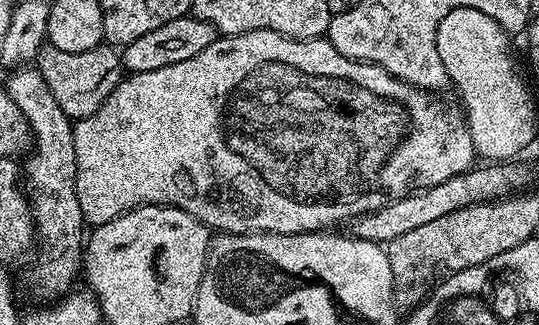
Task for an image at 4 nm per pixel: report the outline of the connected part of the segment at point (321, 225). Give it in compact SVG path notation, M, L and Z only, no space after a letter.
M269 29L246 31L233 37L217 36L216 41L198 51L194 59L182 59L182 63L170 63L170 67L158 67L158 71L125 76L94 115L81 117L73 124L76 190L82 215L89 226L95 227L110 223L110 219L143 205L177 205L182 211L194 215L194 219L208 226L209 230L221 234L315 233L337 226L334 224L338 221L351 222L354 217L374 213L412 193L446 183L446 179L473 168L477 160L461 106L451 105L440 97L431 97L416 85L419 84L393 77L382 67L369 65L367 61L343 57L327 39L284 37Z

